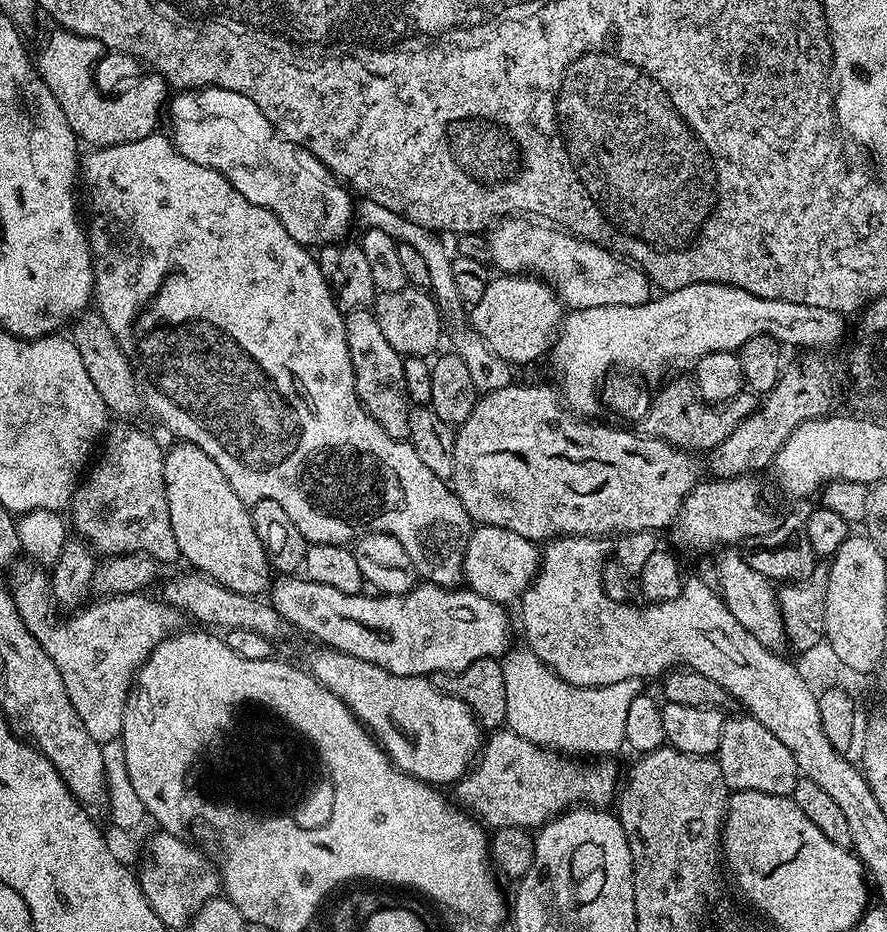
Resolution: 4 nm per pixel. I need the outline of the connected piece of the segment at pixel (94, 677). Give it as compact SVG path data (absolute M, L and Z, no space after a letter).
M40 572L18 573L10 591L22 622L26 622L46 654L50 654L54 666L58 666L62 686L66 686L82 726L101 742L117 739L136 673L152 651L181 627L181 613L159 599L147 600L144 594L114 596L73 611L69 615L72 617L61 624L48 625L50 580L45 573L44 576Z

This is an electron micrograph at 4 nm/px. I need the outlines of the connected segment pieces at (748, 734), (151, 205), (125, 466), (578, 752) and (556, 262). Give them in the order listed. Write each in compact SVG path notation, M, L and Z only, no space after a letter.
M747 714L725 719L718 759L722 766L722 778L729 789L738 792L761 792L775 796L791 796L798 779L794 754L762 726L762 722Z
M153 134L140 141L97 147L89 152L88 157L83 157L78 176L82 181L82 208L86 213L88 249L92 251L92 273L96 279L94 308L118 338L118 346L122 346L130 362L140 387L143 407L147 411L149 408L176 435L177 441L196 444L206 450L206 454L218 462L218 470L226 474L226 482L234 486L234 494L238 494L244 504L251 506L259 500L278 502L309 544L348 546L371 532L392 535L409 555L421 581L455 589L459 585L456 583L464 580L464 551L473 534L474 521L466 514L449 481L434 474L418 458L408 440L390 438L390 434L386 434L386 430L382 430L362 406L354 386L354 366L346 342L344 312L332 297L332 288L322 274L319 259L313 253L311 256L305 245L294 242L294 238L286 234L286 226L282 226L273 212L242 198L242 194L238 194L218 170L190 162L190 158L176 151L167 135Z
M116 423L103 437L100 461L98 456L72 496L71 527L79 539L104 558L138 552L157 562L179 561L181 555L174 538L174 526L170 526L170 506L166 502L165 449L160 448L150 433L135 428L132 425L135 423Z
M527 647L514 648L505 651L502 657L506 678L506 724L509 729L540 748L555 750L572 758L608 758L613 755L611 752L625 747L626 714L630 710L630 702L642 694L640 680L626 678L626 682L614 682L601 688L579 688L566 683Z
M504 218L495 225L492 233L487 233L491 263L500 268L504 274L535 274L552 287L552 291L560 297L560 303L568 310L586 310L594 306L638 306L653 299L654 285L648 279L648 273L643 267L629 262L625 257L611 252L609 248L603 248L600 244L594 244L591 240L585 240L572 235L567 230L561 230L556 226L549 226L544 222L531 224L528 218Z

